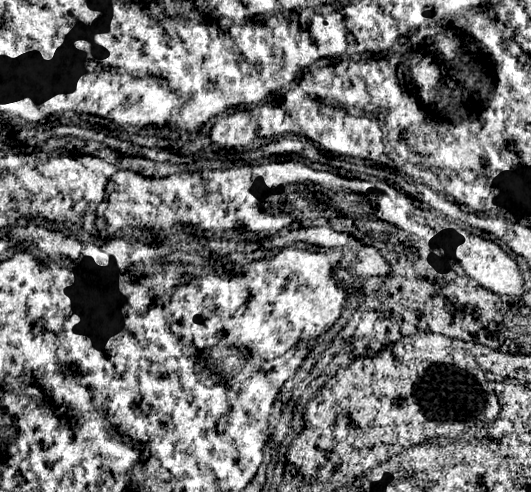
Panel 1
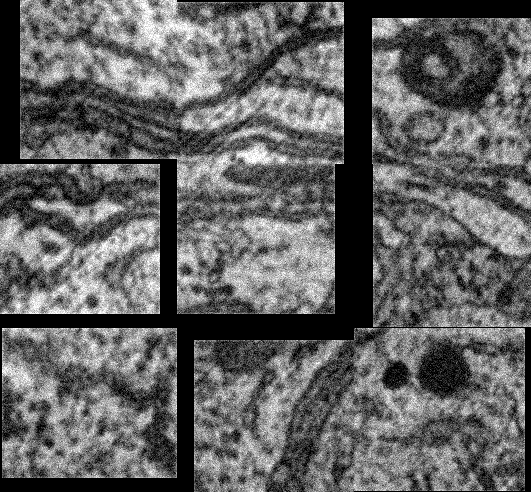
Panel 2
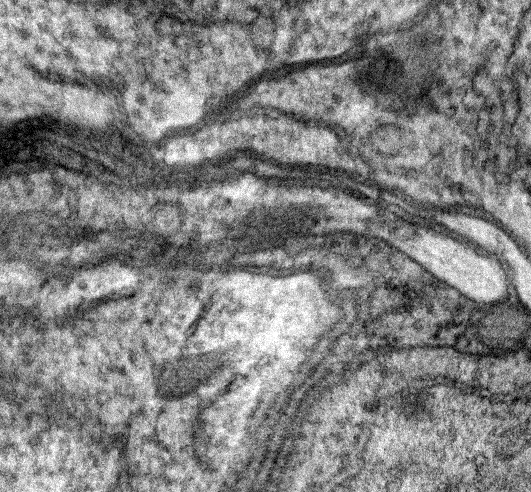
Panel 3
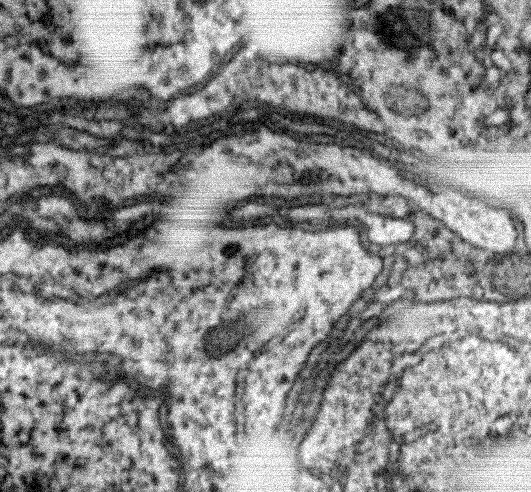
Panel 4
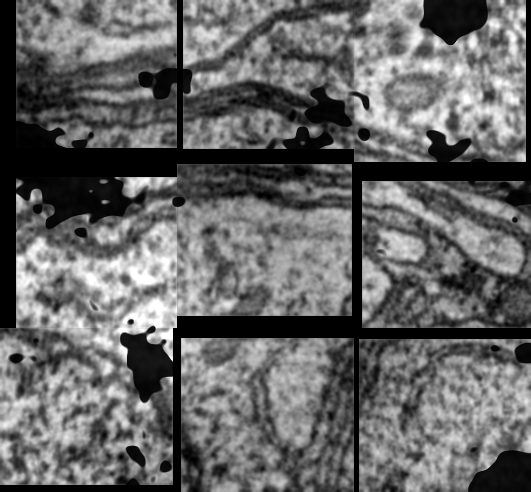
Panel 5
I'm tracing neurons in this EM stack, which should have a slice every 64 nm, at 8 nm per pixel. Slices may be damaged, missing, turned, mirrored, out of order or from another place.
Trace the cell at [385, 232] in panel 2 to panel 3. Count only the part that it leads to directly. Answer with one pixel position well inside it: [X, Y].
[343, 278]

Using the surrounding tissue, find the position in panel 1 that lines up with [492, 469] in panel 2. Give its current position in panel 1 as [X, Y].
[498, 487]

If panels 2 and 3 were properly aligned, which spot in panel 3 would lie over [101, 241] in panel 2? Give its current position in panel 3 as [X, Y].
[72, 285]

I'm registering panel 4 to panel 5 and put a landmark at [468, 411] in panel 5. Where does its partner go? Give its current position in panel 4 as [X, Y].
[465, 405]

